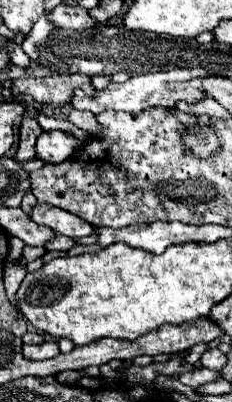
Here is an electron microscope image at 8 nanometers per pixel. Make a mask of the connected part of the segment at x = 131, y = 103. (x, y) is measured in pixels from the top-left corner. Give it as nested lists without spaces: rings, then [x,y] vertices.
[[[173,69],[173,71],[163,71],[163,73],[151,73],[151,75],[137,75],[127,79],[125,83],[111,83],[109,87],[95,91],[93,97],[83,97],[83,93],[77,89],[77,93],[73,93],[73,101],[69,101],[71,109],[77,111],[89,111],[93,115],[99,115],[107,109],[115,109],[115,111],[129,111],[129,113],[139,113],[147,107],[173,107],[173,103],[177,101],[187,101],[187,103],[195,103],[199,99],[205,97],[205,93],[201,93],[199,89],[167,89],[163,87],[163,83],[177,83],[177,81],[189,81],[193,77],[207,77],[213,75],[207,69]]]

